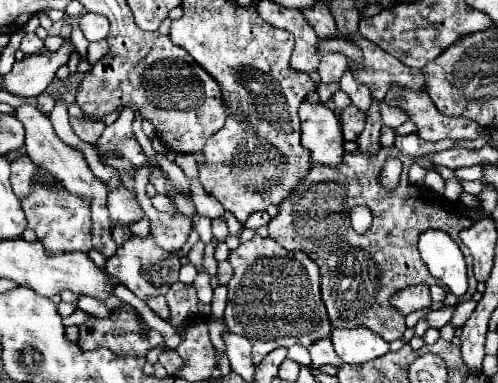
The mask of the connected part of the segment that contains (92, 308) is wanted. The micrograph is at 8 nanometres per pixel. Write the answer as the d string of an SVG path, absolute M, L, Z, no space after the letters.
M81 296L78 299L77 306L89 314L101 317L108 316L111 312L104 303L88 296Z

